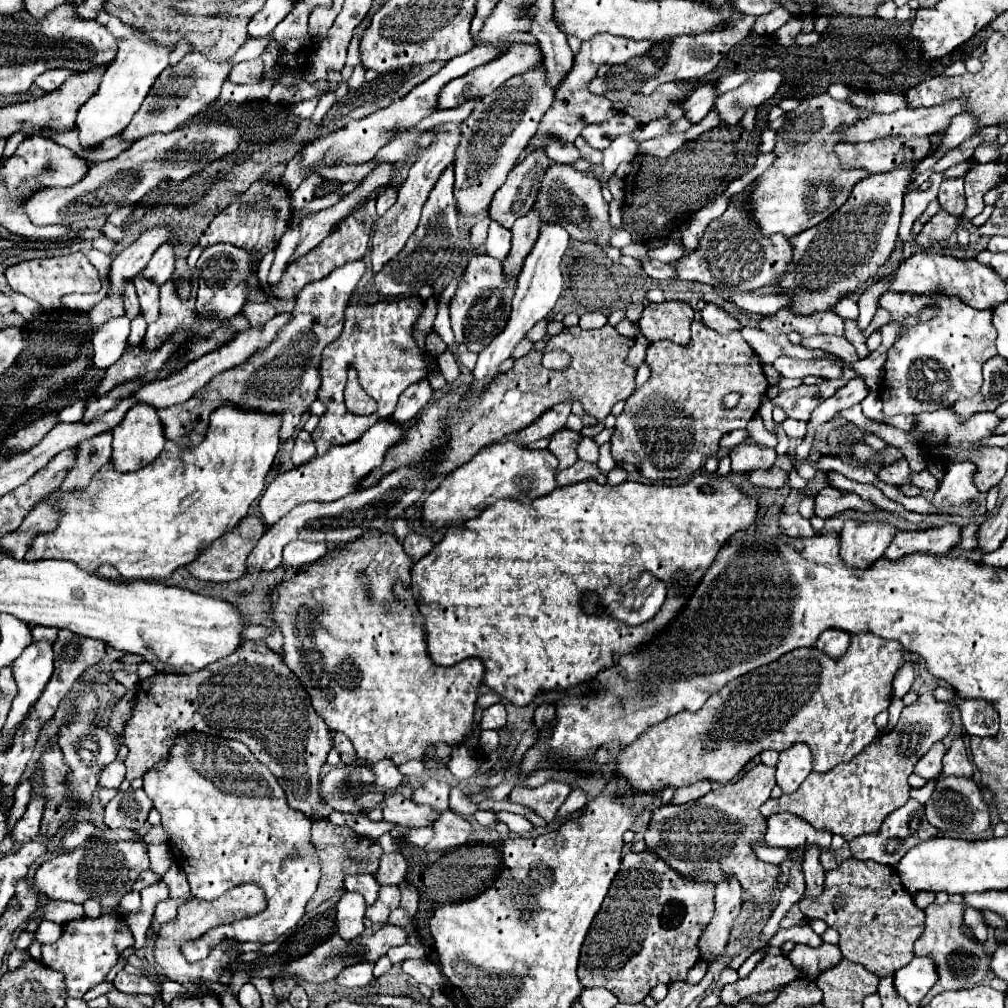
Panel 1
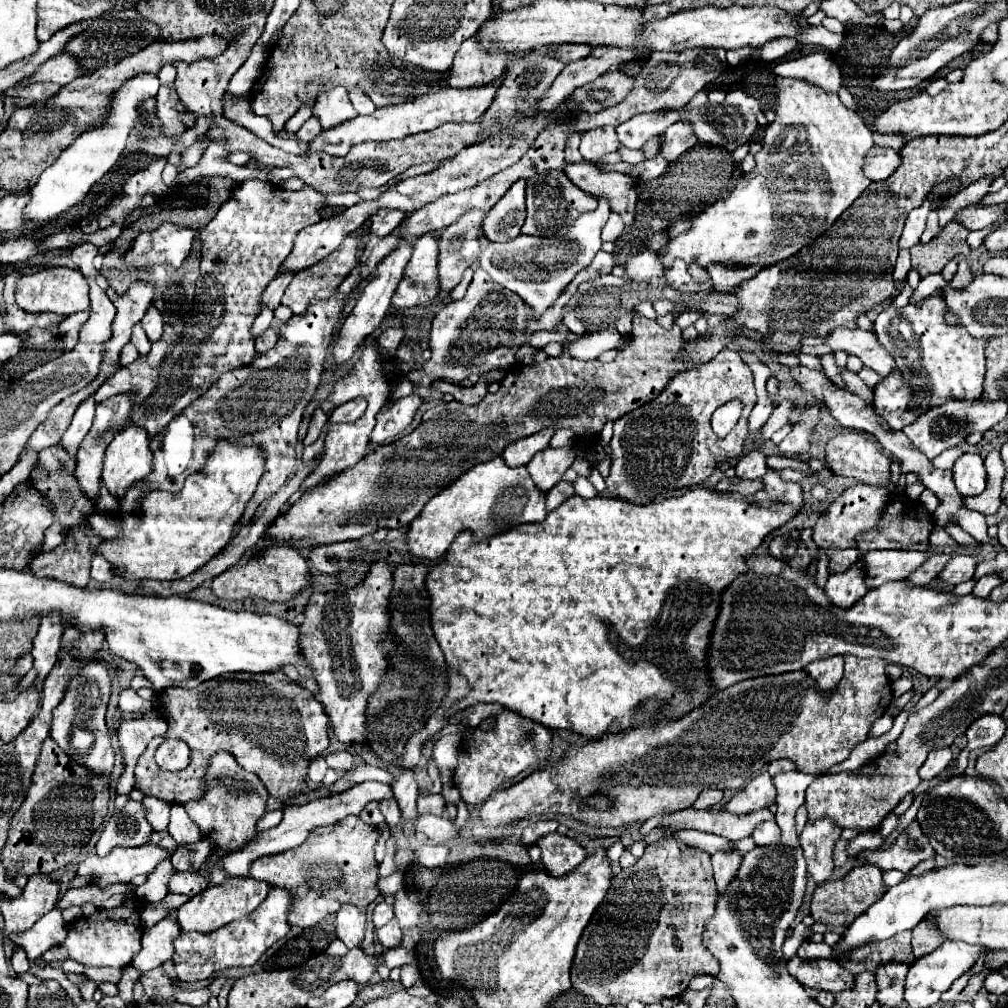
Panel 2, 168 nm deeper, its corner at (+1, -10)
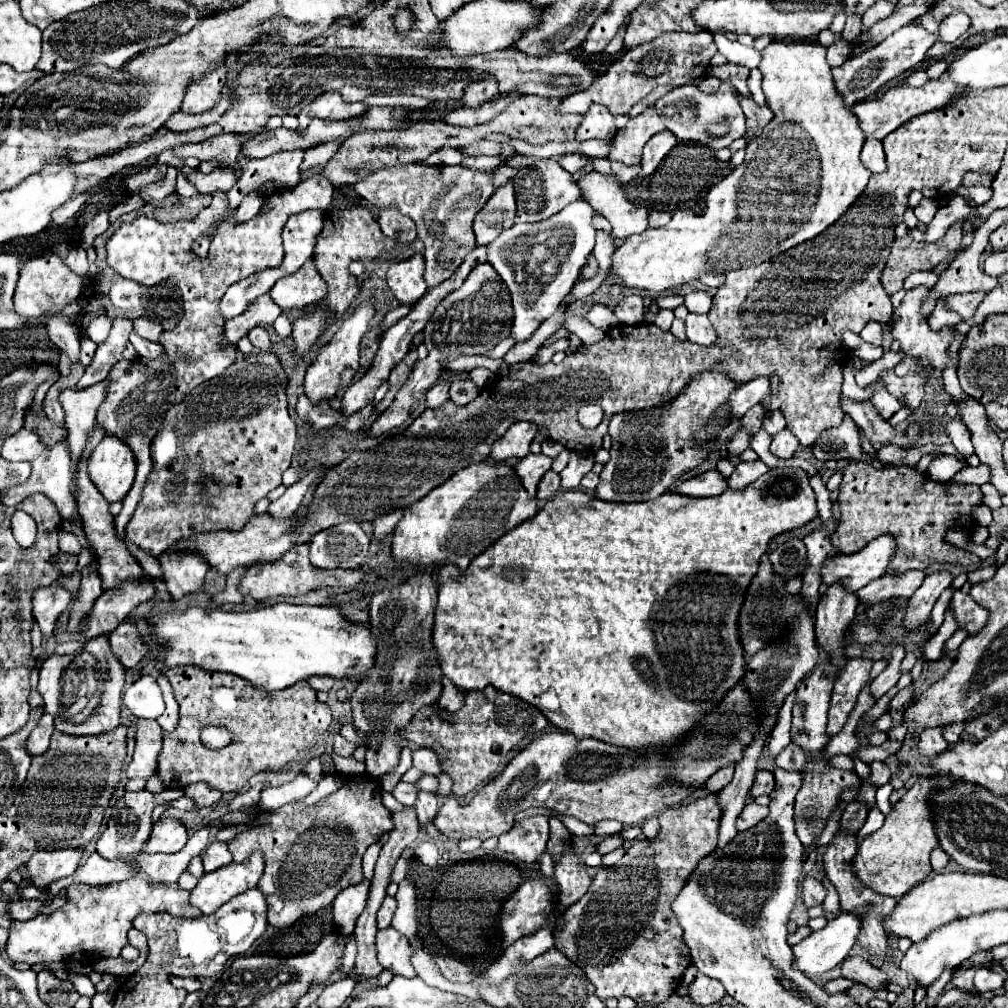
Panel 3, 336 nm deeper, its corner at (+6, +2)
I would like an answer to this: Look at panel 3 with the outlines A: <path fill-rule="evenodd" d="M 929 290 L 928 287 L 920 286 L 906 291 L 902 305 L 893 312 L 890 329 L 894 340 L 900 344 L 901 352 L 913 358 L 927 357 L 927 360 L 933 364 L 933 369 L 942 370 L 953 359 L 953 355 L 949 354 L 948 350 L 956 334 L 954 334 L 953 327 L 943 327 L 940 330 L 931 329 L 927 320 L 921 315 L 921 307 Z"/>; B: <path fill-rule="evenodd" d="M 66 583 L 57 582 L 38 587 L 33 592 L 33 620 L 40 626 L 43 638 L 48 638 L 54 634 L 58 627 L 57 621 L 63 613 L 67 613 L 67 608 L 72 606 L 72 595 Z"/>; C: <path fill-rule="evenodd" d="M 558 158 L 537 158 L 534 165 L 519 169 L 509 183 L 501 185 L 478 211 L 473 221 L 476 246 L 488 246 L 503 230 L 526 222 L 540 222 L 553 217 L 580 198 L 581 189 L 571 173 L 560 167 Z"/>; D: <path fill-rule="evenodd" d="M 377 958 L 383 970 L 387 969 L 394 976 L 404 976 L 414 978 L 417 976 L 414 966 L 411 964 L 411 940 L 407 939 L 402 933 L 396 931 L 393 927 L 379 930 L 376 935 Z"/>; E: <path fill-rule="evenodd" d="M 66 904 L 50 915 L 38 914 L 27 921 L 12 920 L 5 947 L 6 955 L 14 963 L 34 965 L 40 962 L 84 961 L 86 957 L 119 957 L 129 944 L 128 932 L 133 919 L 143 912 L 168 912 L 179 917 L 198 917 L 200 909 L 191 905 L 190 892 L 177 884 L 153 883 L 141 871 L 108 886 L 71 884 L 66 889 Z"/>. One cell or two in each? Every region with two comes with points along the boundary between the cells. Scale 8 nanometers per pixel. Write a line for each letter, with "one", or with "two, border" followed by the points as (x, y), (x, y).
A: one
B: one
C: two, border (510, 180), (514, 189), (516, 205), (515, 223)
D: one
E: one

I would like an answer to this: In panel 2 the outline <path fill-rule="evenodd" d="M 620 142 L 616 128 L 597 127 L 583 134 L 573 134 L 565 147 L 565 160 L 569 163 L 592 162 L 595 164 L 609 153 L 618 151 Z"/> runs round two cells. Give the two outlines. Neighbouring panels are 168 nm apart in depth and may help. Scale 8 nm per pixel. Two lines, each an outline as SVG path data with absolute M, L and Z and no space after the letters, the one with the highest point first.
M597 127L580 134L579 151L584 162L595 164L605 155L618 151L618 147L620 142L615 127Z
M573 134L568 139L568 144L565 147L565 160L569 163L584 162L583 156L579 151L580 134Z

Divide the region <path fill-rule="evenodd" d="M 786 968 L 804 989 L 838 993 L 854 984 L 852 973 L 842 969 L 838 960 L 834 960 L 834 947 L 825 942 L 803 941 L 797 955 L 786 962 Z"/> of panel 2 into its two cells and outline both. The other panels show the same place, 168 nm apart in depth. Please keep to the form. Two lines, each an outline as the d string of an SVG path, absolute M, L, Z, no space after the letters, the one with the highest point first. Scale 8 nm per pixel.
M811 940L803 941L801 947L797 950L797 956L803 960L815 958L834 960L834 947L825 944L825 942L814 943Z
M794 955L786 962L787 971L791 977L802 984L804 989L818 989L838 993L850 989L854 984L854 976L846 969L842 969L838 960L815 958L803 960Z

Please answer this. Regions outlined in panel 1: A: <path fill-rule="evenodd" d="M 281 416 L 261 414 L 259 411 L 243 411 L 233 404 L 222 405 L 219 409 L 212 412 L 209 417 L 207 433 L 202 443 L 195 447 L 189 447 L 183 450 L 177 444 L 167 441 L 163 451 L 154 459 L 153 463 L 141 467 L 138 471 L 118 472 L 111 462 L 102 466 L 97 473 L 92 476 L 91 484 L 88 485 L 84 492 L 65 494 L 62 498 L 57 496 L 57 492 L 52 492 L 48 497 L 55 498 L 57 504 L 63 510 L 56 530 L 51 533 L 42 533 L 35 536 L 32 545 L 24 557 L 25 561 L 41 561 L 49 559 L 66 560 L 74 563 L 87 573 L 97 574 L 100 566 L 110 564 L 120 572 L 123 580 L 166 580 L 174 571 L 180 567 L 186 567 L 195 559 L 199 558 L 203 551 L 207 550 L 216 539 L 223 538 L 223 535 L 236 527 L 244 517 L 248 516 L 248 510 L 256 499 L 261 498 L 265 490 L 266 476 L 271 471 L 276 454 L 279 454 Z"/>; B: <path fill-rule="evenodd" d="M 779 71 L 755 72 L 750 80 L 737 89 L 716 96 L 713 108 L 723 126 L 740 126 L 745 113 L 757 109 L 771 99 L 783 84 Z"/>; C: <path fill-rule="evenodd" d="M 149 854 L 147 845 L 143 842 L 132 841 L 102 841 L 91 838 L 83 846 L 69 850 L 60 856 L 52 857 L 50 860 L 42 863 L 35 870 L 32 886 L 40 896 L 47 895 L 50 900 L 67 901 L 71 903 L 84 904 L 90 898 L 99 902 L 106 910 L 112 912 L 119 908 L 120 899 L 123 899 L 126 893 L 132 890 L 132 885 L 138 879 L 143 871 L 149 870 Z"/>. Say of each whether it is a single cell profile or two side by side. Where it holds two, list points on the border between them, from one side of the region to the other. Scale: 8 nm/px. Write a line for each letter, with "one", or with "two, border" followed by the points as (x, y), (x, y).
A: one
B: one
C: one

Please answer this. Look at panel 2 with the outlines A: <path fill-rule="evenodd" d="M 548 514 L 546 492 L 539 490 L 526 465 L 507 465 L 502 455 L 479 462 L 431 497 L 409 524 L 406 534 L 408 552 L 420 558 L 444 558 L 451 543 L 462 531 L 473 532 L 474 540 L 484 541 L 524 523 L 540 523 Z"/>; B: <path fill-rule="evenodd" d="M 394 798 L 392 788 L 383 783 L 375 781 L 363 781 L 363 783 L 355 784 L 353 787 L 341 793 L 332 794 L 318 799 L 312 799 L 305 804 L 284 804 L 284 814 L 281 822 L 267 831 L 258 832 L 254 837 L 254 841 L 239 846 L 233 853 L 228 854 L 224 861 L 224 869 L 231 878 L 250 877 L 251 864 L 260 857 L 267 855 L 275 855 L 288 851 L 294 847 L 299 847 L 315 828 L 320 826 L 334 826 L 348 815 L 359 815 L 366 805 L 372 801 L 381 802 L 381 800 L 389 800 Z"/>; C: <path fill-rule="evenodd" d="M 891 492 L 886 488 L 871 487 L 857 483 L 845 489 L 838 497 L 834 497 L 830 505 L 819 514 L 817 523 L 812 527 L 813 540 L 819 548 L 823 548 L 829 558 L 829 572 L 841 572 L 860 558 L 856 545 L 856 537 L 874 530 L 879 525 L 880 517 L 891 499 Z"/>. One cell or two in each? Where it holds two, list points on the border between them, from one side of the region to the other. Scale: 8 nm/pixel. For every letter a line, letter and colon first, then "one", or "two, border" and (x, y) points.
A: one
B: one
C: one

